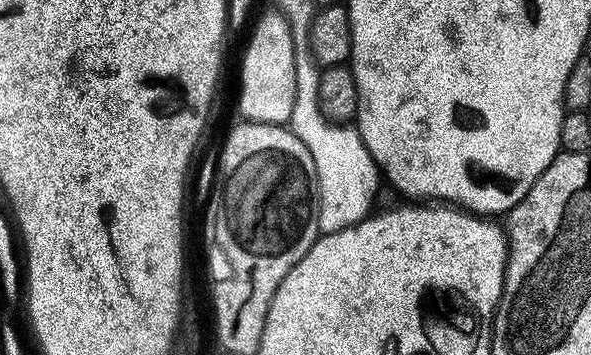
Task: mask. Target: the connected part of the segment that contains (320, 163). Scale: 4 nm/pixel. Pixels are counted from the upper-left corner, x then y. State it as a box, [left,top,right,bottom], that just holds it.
[288,53,379,235]

